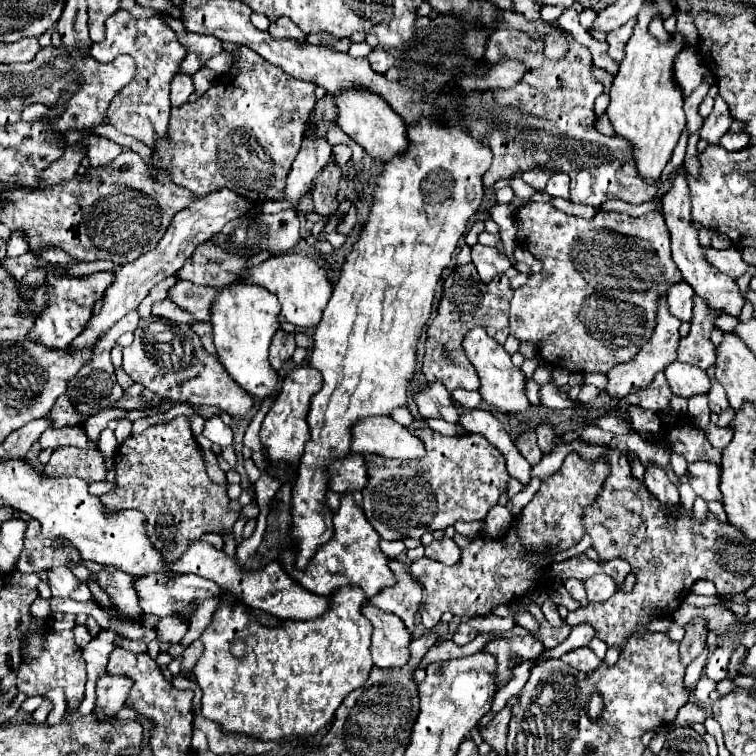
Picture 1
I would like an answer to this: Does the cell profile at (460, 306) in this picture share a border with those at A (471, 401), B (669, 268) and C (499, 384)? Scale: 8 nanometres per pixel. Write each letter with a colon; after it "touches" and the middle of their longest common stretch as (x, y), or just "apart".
A: touches (464, 389)
B: touches (509, 313)
C: touches (468, 357)

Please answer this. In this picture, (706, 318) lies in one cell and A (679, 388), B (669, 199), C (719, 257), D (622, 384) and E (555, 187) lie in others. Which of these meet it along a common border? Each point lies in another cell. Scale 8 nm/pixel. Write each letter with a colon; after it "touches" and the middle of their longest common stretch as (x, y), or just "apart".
A: touches (691, 364)
B: touches (710, 302)
C: apart
D: touches (677, 347)
E: apart

